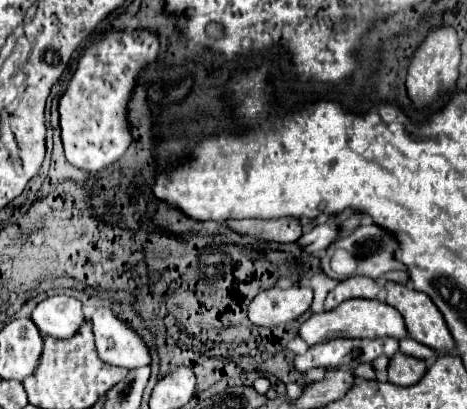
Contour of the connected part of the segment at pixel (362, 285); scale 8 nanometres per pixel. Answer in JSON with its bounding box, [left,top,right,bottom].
[325,276,379,310]

